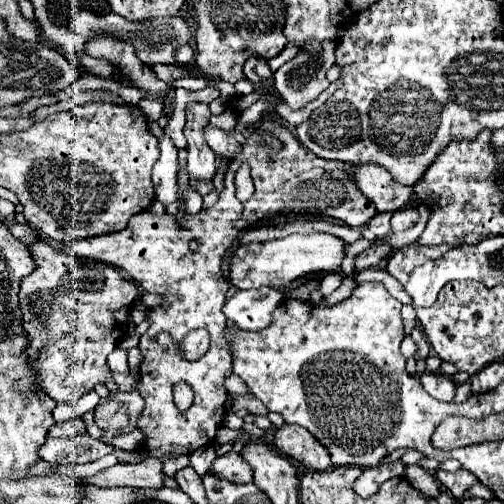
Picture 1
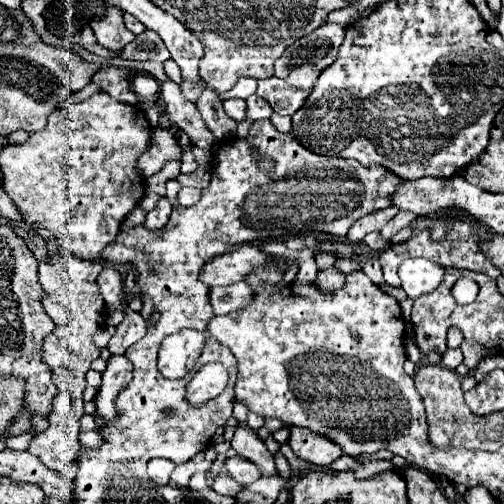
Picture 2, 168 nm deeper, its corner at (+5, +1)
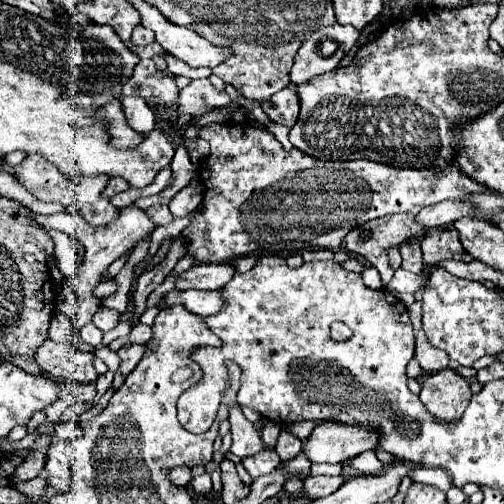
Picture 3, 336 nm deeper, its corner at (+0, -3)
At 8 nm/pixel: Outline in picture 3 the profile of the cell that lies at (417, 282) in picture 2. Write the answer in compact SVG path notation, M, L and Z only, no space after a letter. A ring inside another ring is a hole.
M397 269L391 283L387 285L387 291L399 291L399 293L417 293L419 289L423 289L427 285L427 277L425 271L421 273L411 273L405 269Z

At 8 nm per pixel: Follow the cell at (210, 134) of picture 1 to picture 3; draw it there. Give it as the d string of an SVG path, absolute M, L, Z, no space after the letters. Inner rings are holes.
M141 59L133 71L133 75L125 81L123 97L131 95L131 97L161 97L167 103L175 103L179 97L179 89L175 85L173 79L169 79L167 75L163 75L155 63L151 59Z

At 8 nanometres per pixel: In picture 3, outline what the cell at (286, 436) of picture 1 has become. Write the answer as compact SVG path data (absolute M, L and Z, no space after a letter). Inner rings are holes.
M323 423L313 429L303 443L303 453L311 463L339 463L373 449L377 433L363 427L349 427L337 423Z

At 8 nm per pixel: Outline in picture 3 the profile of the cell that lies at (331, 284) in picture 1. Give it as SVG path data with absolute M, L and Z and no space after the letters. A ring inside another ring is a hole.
M365 267L365 271L361 273L363 281L367 287L371 289L381 289L381 279L379 279L379 273L373 269L373 267Z

